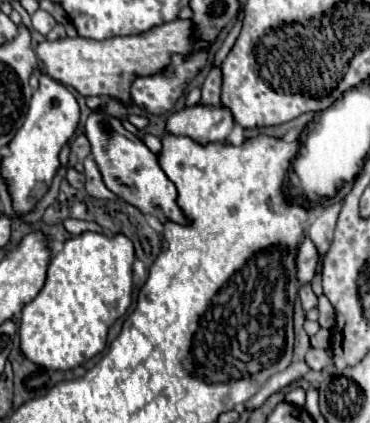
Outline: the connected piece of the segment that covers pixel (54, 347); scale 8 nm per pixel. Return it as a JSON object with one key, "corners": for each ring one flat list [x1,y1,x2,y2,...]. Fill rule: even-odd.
{"corners":[[85,231,67,239,49,263,45,287,23,307,19,325,21,351,41,367,61,371,101,353,107,345,109,327,131,305,133,261,133,243,121,233,109,237]]}

